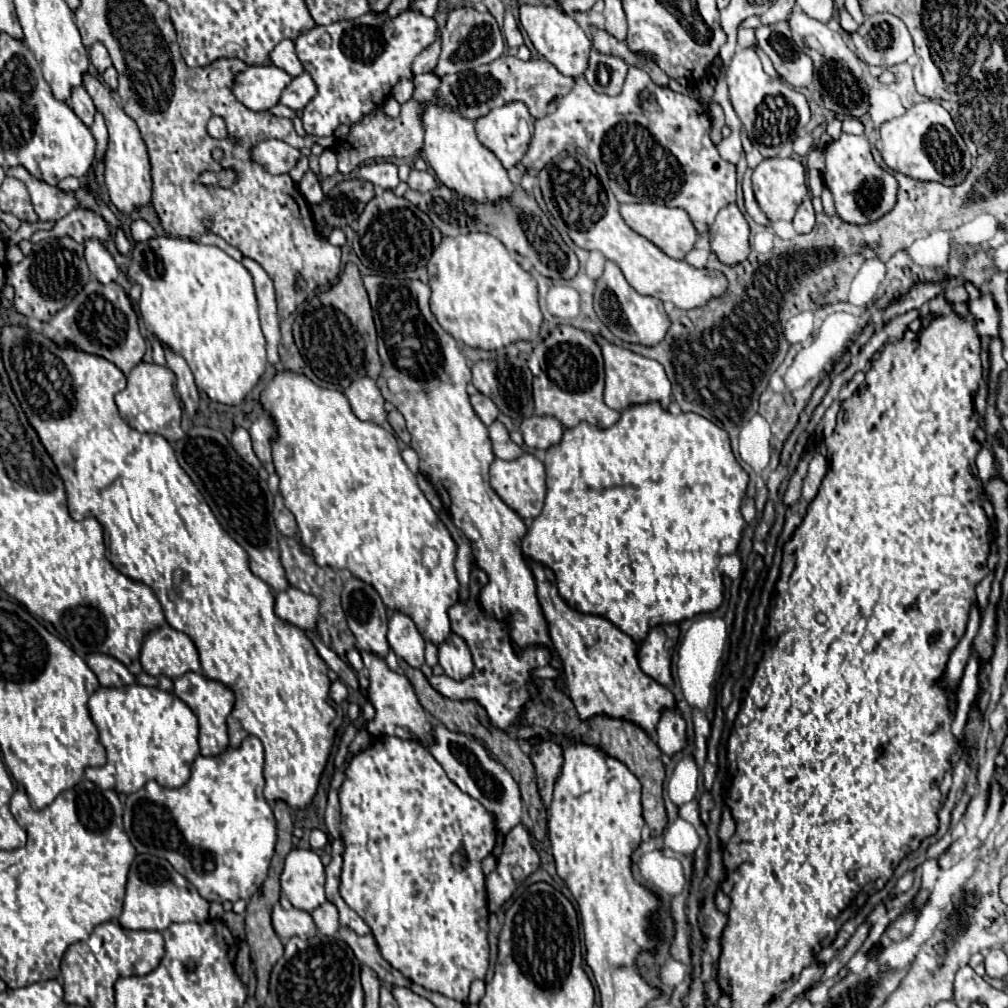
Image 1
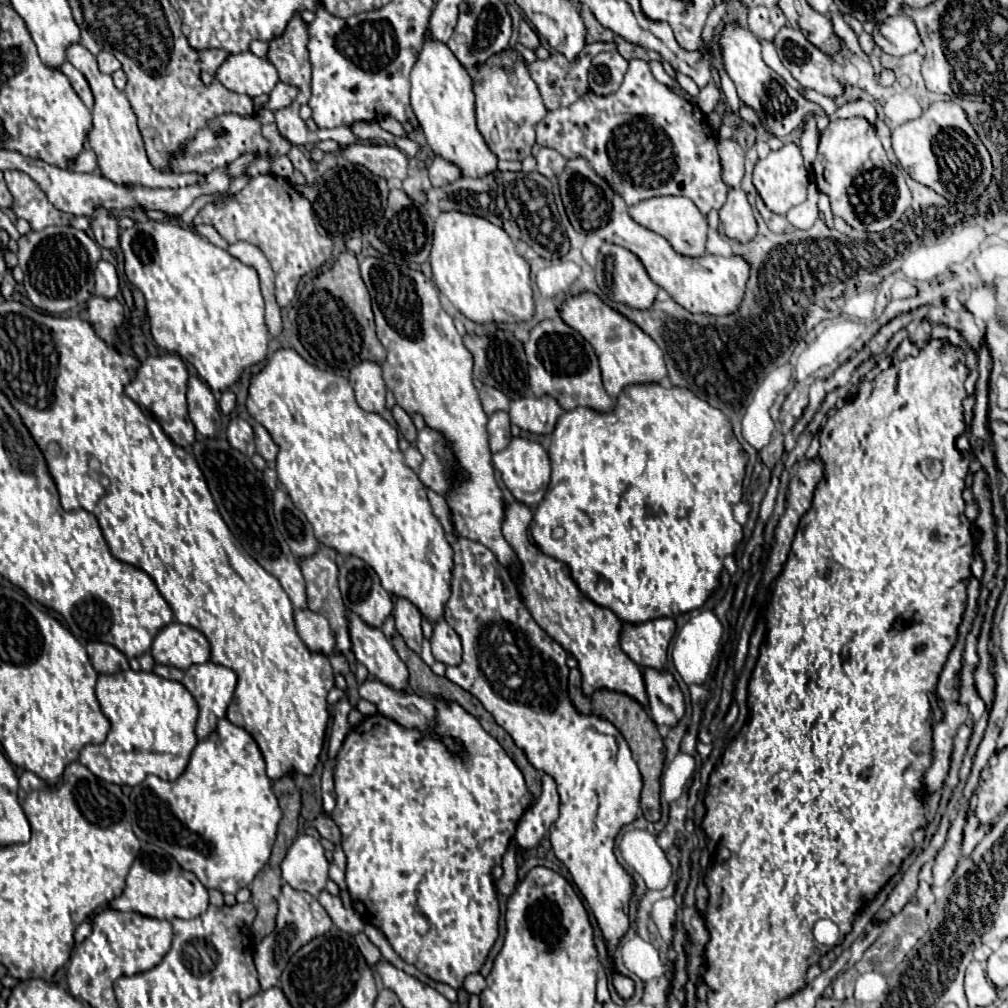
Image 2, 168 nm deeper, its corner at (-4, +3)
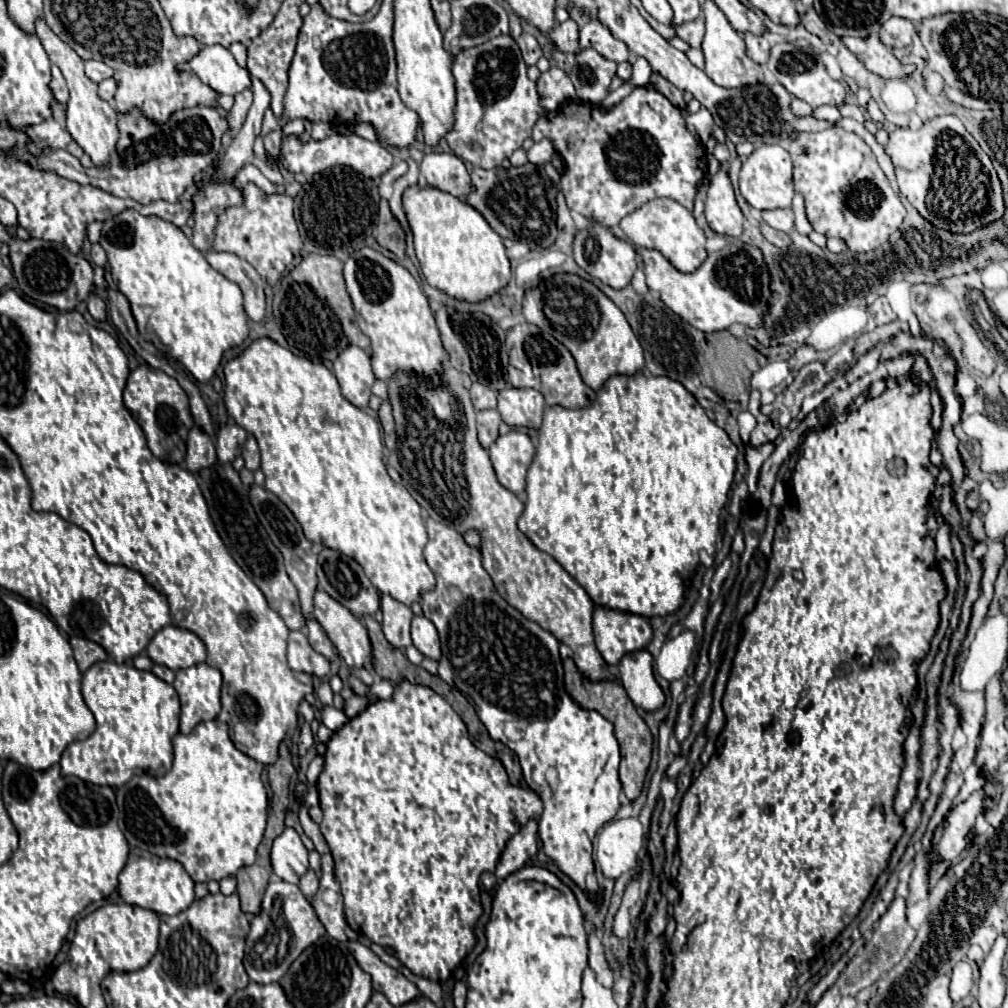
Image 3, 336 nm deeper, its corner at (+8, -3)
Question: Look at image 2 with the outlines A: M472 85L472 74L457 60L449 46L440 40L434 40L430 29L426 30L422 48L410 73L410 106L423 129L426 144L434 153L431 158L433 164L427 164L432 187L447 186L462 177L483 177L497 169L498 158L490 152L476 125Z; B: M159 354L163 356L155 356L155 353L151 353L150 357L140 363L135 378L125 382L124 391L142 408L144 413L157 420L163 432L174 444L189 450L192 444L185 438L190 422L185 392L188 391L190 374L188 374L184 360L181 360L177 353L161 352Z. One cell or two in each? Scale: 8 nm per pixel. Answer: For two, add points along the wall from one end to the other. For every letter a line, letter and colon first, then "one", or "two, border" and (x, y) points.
A: two, border (434, 155), (440, 155), (455, 163), (460, 168), (463, 176)
B: one

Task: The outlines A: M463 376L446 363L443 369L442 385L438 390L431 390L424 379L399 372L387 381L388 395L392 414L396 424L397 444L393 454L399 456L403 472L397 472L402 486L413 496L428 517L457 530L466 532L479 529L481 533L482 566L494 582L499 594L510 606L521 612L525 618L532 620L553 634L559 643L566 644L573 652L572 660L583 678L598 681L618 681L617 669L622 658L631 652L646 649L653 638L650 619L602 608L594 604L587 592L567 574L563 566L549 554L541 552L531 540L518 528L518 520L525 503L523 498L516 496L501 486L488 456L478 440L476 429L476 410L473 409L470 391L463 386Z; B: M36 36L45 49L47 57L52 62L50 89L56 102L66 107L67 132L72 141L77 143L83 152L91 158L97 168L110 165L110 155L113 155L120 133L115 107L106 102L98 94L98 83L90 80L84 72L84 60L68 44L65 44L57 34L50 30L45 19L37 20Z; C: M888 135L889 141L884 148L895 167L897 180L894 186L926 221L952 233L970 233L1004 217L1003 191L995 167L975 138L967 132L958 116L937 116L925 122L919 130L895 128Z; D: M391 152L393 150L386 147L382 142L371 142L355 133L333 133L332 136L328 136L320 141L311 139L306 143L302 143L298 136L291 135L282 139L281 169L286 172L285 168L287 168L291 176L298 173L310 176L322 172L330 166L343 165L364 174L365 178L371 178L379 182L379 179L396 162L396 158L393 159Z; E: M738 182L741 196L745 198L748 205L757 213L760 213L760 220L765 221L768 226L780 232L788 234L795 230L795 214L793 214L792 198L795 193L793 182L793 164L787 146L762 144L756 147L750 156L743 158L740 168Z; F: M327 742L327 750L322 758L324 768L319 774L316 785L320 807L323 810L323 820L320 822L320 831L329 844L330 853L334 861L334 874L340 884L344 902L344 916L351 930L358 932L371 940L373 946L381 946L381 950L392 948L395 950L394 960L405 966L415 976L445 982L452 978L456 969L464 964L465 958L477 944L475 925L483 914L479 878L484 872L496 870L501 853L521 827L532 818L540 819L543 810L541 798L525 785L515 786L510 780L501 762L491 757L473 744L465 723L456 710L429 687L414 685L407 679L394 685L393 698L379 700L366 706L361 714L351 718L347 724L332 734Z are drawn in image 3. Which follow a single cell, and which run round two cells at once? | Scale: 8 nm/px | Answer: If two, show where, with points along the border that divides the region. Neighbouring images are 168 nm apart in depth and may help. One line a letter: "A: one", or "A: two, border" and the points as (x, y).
A: two, border (595, 604), (592, 613), (594, 643), (600, 655), (613, 668)
B: two, border (52, 65), (54, 64), (62, 74), (69, 92), (68, 102), (65, 106)
C: one
D: one
E: two, border (790, 207), (766, 209), (760, 213)
F: one

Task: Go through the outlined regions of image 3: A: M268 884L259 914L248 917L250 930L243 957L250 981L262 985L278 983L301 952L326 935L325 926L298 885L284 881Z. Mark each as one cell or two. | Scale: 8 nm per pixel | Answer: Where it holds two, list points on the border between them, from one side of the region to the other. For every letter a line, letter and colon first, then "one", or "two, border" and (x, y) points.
A: one

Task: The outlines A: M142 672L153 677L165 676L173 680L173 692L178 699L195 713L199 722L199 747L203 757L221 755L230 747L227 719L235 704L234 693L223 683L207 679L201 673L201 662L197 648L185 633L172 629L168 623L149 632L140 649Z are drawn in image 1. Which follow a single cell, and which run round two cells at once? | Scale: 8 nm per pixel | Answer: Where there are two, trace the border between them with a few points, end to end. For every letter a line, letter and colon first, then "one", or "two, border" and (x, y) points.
A: two, border (200, 673), (188, 670), (173, 680)

